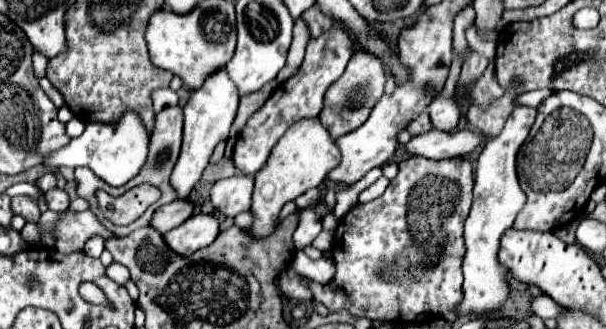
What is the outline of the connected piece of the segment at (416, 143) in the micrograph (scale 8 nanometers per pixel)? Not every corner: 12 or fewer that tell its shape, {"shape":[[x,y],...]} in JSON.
{"shape":[[430,129],[404,145],[406,155],[426,159],[464,157],[482,133]]}

